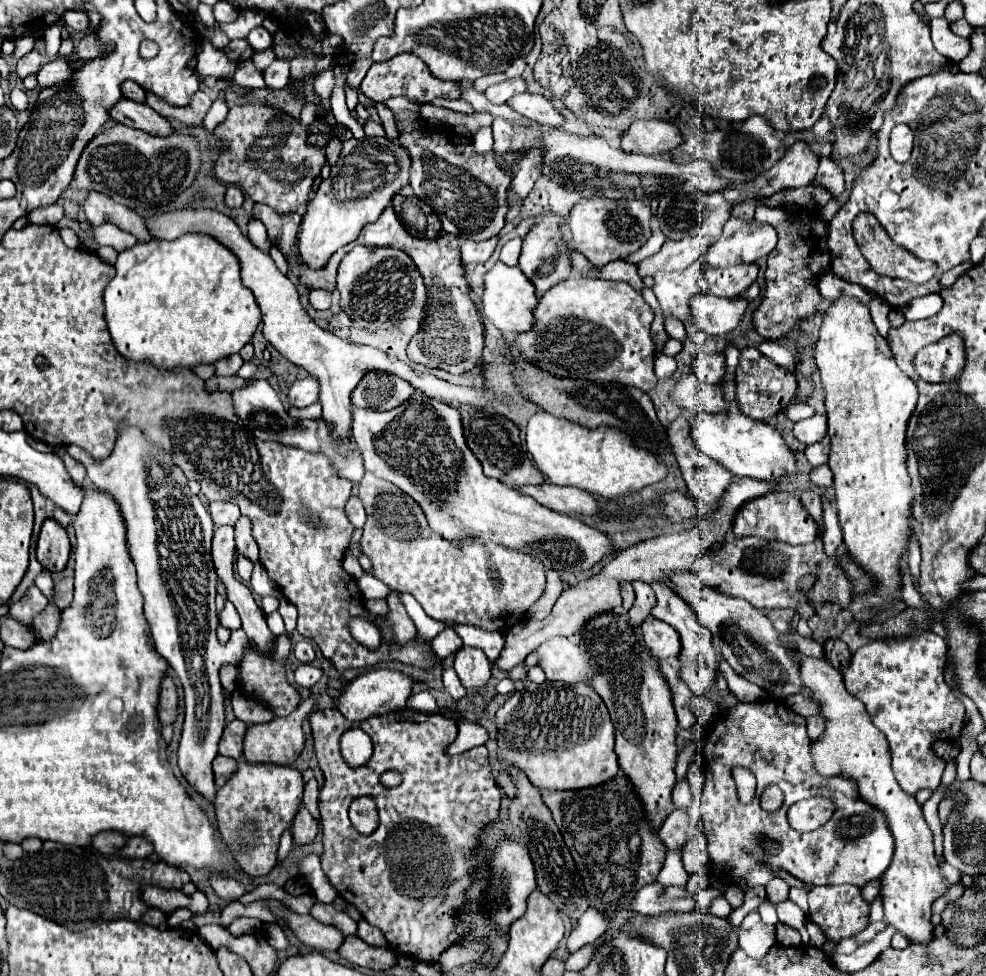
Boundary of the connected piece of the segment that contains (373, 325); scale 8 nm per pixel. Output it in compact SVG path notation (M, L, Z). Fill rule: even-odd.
M354 246L340 262L338 266L338 280L336 288L340 292L340 306L342 310L352 318L352 322L358 328L370 328L370 330L380 330L380 328L390 328L408 318L410 314L422 314L428 294L426 286L422 280L420 270L412 262L412 258L398 250L398 248L372 248L372 246Z

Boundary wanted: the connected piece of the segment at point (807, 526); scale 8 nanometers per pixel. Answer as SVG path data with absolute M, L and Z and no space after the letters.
M774 490L768 496L750 500L748 504L744 504L744 508L740 508L740 512L736 514L734 526L732 526L734 536L742 538L742 536L758 536L764 540L780 540L786 544L808 544L812 540L818 538L820 530L816 520L808 514L808 510L802 506L800 498L796 498L792 492L782 492L782 490Z

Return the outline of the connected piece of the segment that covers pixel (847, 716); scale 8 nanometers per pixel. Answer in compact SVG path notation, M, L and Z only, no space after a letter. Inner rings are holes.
M798 656L798 662L802 688L810 692L810 700L818 704L818 714L824 718L824 732L810 744L810 756L816 772L826 778L842 776L846 780L856 782L860 800L884 814L888 830L894 838L892 864L880 876L884 920L914 944L930 942L930 906L936 898L946 894L950 884L944 882L936 868L932 832L922 816L922 806L896 782L888 740L884 732L880 732L872 724L872 718L868 716L864 704L856 696L846 692L842 674L832 668L824 658Z

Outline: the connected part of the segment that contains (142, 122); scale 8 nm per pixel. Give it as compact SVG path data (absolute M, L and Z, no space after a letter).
M122 98L120 104L116 104L116 108L112 110L112 118L126 126L140 128L152 136L172 136L176 132L172 124L160 114L156 114L152 108L126 98Z

